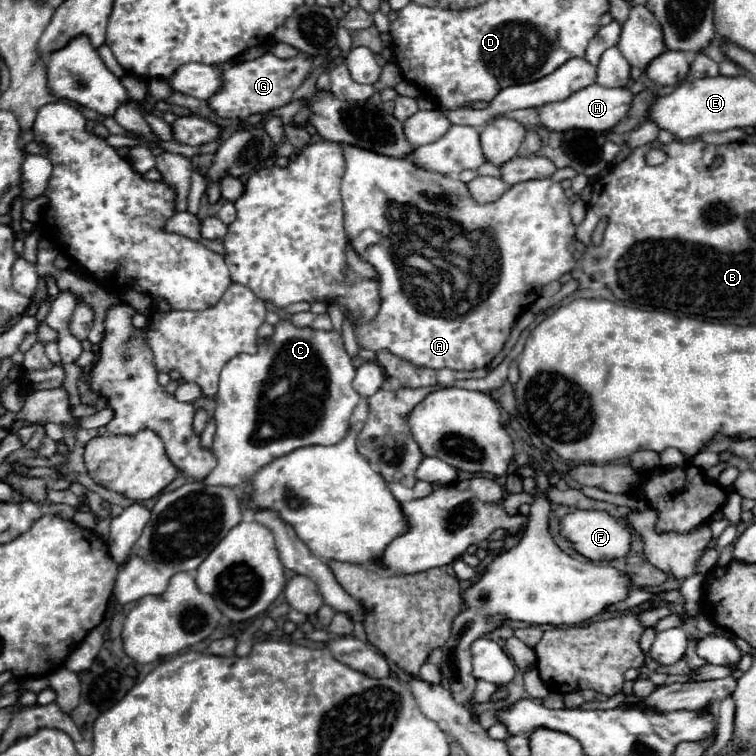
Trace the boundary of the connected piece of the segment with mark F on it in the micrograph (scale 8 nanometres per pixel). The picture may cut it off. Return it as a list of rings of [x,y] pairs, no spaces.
[[[574,511],[560,521],[560,533],[568,539],[576,553],[590,561],[610,561],[624,557],[630,549],[630,529],[622,521],[610,517],[606,511]]]

